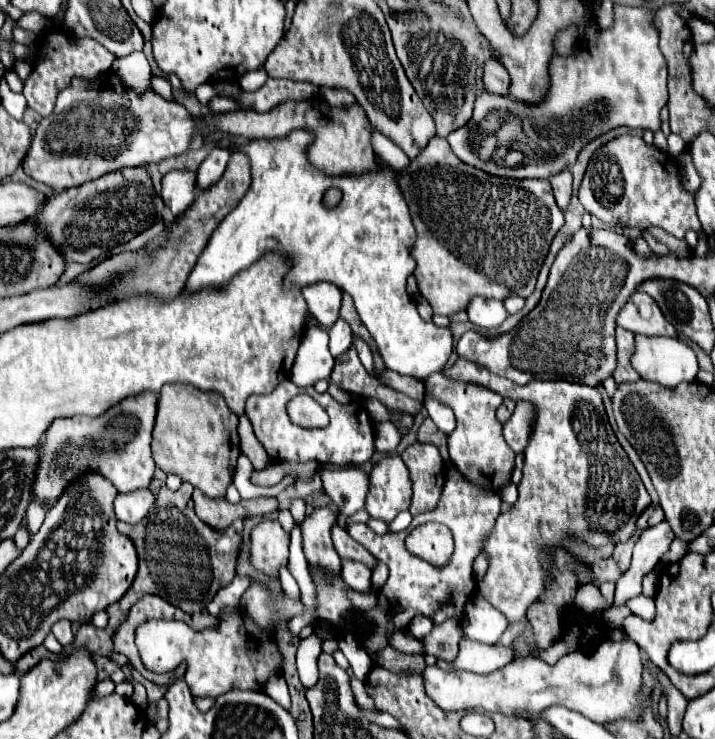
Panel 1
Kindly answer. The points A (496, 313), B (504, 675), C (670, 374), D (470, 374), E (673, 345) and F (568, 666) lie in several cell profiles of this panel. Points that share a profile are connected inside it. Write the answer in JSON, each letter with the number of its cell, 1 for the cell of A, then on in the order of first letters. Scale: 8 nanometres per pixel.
{"A":1,"B":2,"C":3,"D":4,"E":3,"F":2}

